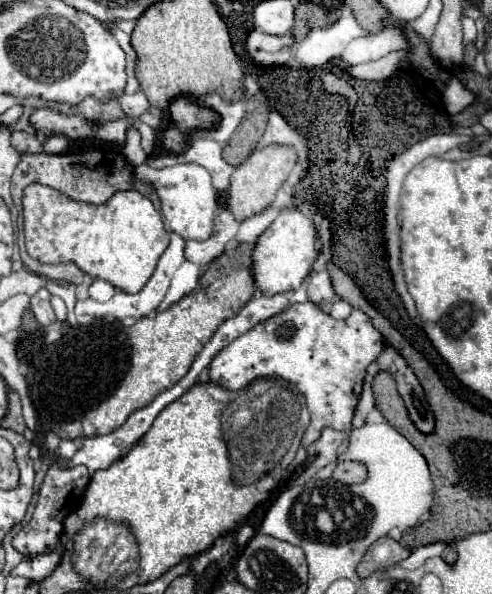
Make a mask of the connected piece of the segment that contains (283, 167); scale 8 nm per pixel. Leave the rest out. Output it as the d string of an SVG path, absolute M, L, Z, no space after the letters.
M269 145L255 149L247 161L243 161L235 173L231 175L231 185L229 185L229 209L235 215L237 221L247 219L253 213L263 211L275 201L277 189L285 183L287 175L297 163L297 151L287 145Z

